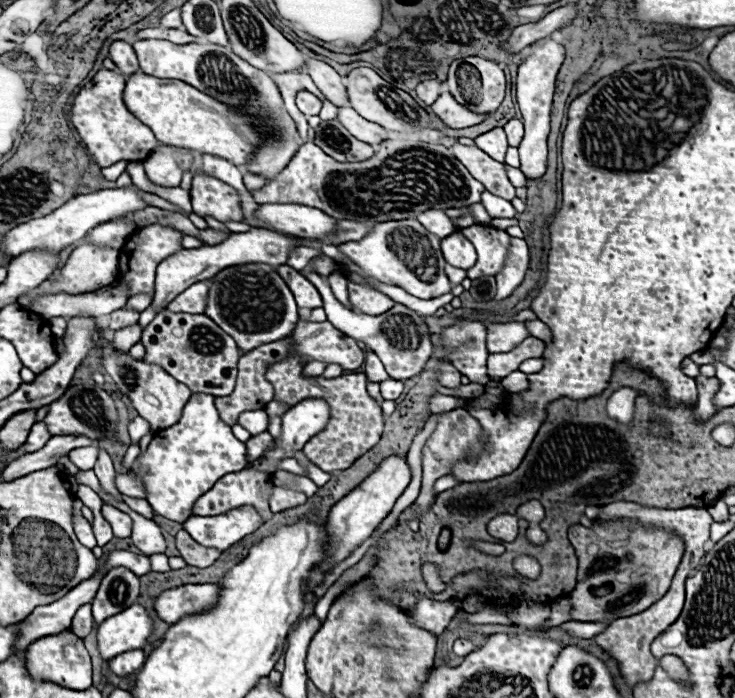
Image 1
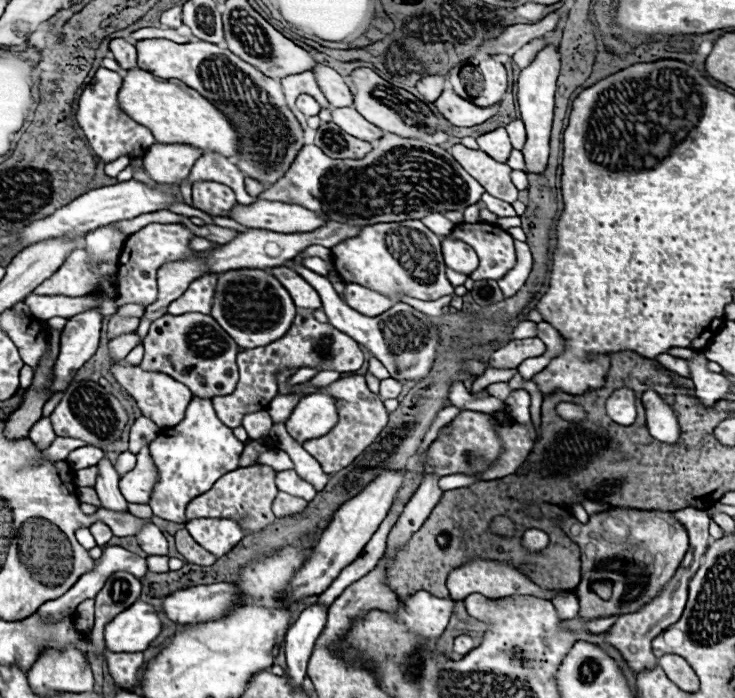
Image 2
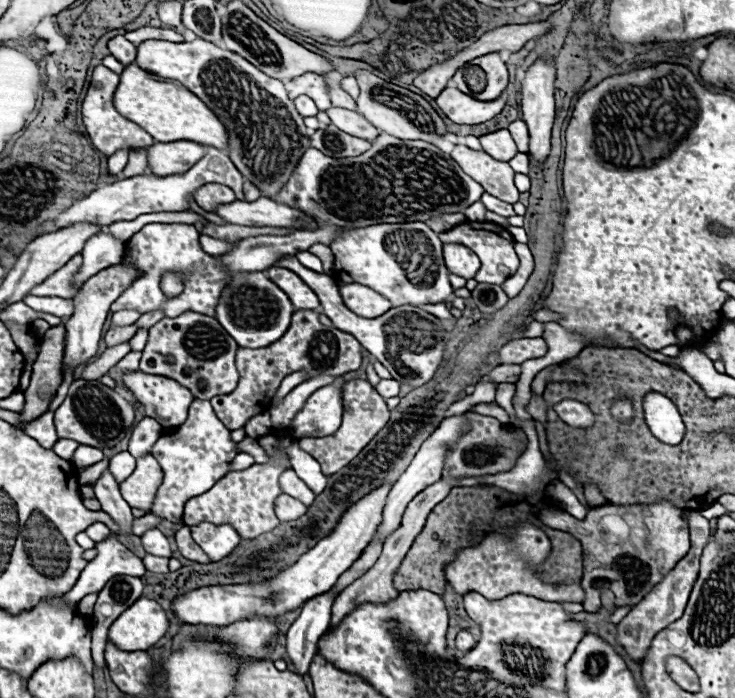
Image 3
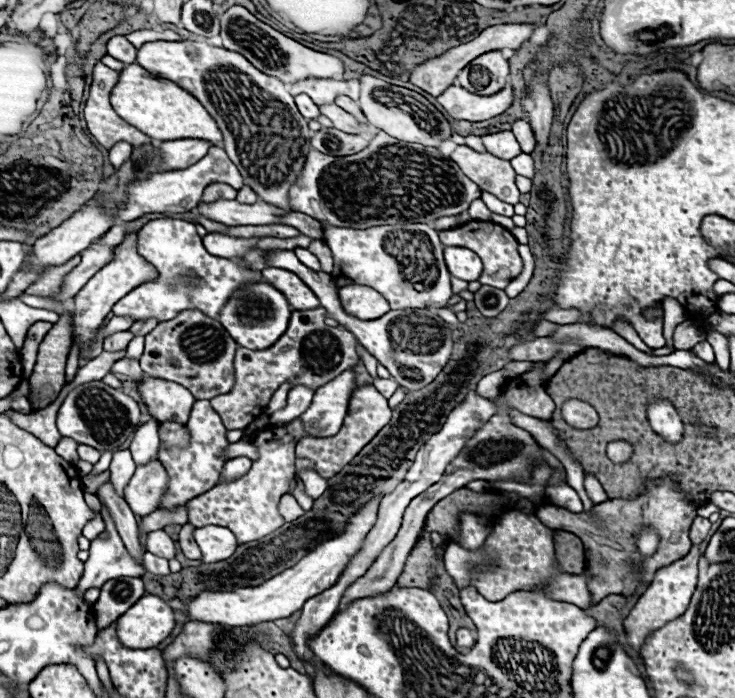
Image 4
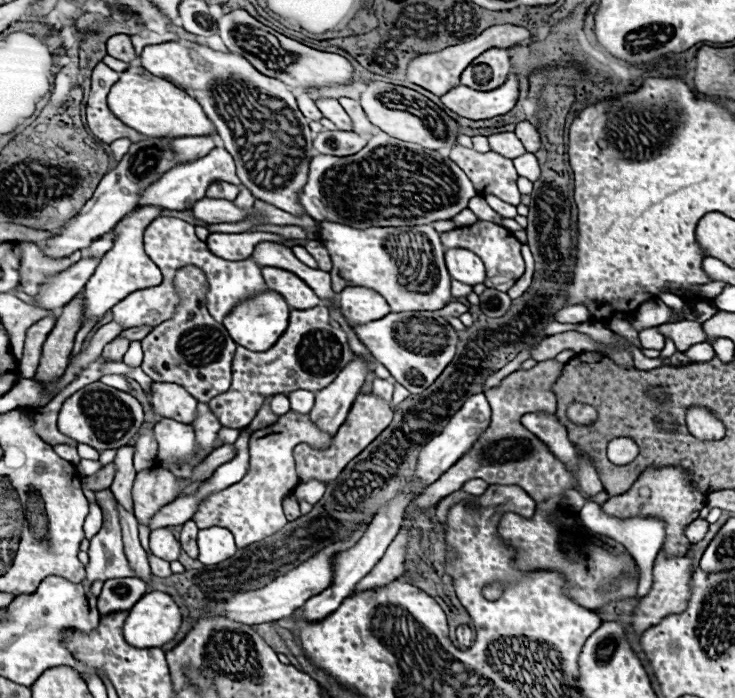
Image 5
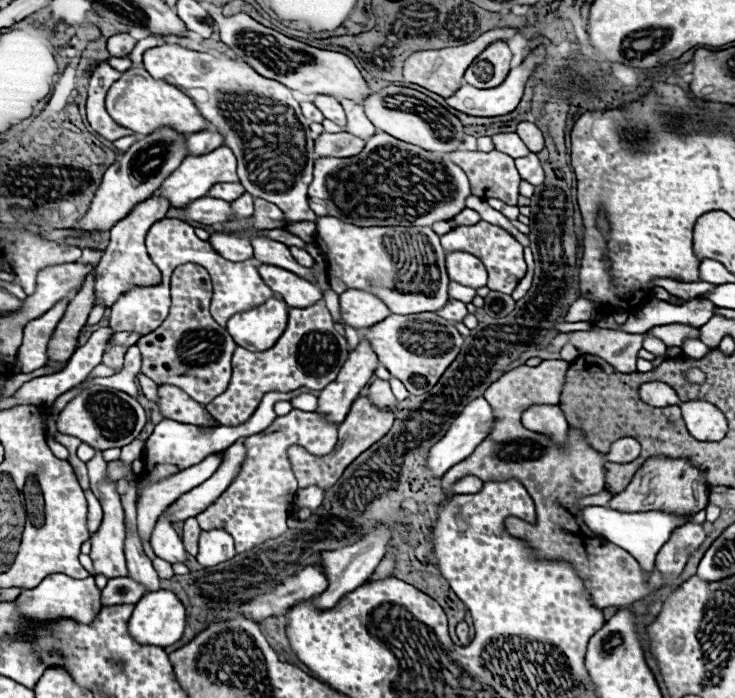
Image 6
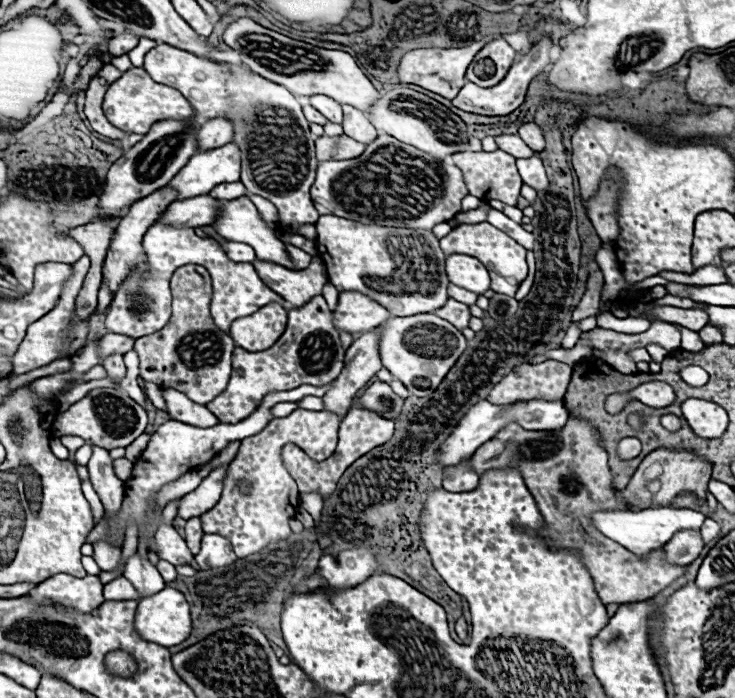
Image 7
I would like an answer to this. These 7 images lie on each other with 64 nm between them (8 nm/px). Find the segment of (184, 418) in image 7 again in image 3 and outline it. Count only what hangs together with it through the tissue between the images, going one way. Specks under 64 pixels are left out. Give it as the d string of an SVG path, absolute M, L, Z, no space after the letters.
M124 372L122 382L126 384L126 388L136 396L136 400L144 406L146 416L154 418L156 422L160 422L164 428L172 428L172 426L180 426L184 422L184 418L188 416L188 408L194 400L194 396L188 392L188 388L184 388L182 384L176 384L176 380L168 380L166 376L152 376L146 372Z

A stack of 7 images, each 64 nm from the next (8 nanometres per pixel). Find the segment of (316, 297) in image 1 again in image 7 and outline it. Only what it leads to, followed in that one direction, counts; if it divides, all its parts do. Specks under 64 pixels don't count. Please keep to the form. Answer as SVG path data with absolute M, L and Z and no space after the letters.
M312 258L310 266L300 272L300 270L288 270L280 264L272 264L272 262L262 262L262 260L256 260L254 262L254 268L258 272L258 276L264 280L266 286L270 286L276 294L280 294L288 304L292 306L300 306L300 304L306 304L310 302L310 298L314 296L320 296L322 294L322 286L328 282L328 276L326 276L326 268L324 268L324 262L320 258Z

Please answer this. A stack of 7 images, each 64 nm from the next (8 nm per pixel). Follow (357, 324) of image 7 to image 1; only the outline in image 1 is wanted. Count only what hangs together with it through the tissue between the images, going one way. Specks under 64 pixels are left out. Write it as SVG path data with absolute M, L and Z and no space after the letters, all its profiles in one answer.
M348 282L348 294L350 294L350 302L354 306L356 312L362 314L370 314L370 316L378 316L388 312L394 306L394 300L390 300L386 294L364 286L364 284L354 284Z

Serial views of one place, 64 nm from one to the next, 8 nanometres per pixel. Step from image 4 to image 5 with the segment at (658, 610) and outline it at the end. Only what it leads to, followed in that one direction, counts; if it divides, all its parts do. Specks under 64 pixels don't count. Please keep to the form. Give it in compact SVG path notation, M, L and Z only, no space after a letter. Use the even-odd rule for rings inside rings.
M696 518L688 528L686 528L686 536L688 536L688 540L692 542L692 544L696 544L696 542L700 542L702 538L704 538L704 534L708 532L708 522L706 520L702 520L702 518ZM658 554L654 562L654 584L650 592L640 600L636 610L632 612L632 632L636 638L642 636L648 628L660 624L660 620L672 612L682 612L688 606L688 596L690 596L690 580L692 580L692 558L682 556L682 558L668 558L664 554Z

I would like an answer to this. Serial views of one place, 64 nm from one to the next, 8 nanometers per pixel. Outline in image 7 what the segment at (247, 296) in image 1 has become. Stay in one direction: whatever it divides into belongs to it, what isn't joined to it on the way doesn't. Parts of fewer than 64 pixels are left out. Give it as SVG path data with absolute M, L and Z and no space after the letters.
M266 304L264 308L260 308L260 312L234 320L230 334L240 348L248 348L248 352L260 352L264 348L270 348L282 336L284 328L286 328L286 310L282 308L282 304Z

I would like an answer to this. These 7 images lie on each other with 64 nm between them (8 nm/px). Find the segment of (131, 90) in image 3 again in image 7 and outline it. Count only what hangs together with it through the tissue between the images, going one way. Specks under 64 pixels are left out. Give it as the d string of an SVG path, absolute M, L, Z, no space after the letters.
M130 68L110 84L104 96L104 114L116 128L144 136L148 128L152 128L152 124L160 120L184 120L184 124L194 124L196 112L176 88L154 82L144 68Z

